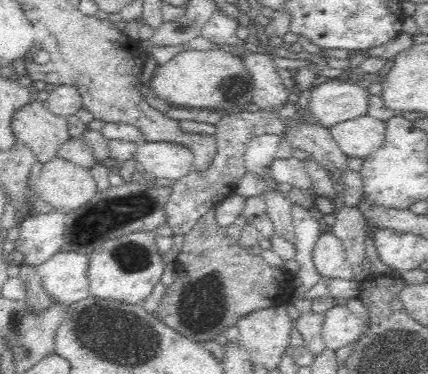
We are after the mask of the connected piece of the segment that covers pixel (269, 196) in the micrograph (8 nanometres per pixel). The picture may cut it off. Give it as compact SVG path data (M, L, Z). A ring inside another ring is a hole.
M278 187L265 190L260 195L265 201L267 211L274 225L274 231L294 245L293 218L291 217L291 201L278 190Z

